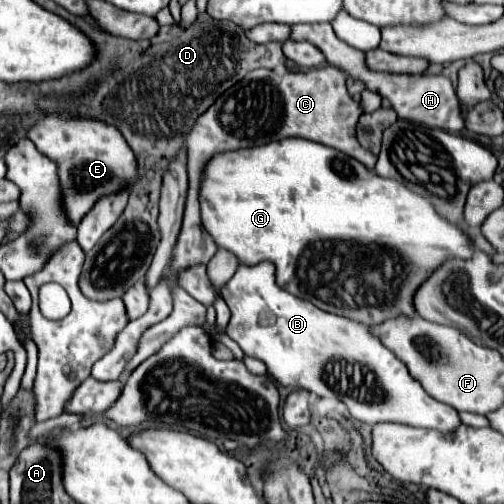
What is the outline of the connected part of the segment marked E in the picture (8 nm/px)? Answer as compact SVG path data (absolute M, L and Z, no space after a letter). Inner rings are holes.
M51 110L51 118L43 118L43 122L39 122L39 126L35 126L35 130L31 130L31 134L27 136L29 140L35 142L41 154L45 154L49 160L57 164L61 206L71 224L79 224L81 218L97 204L99 196L119 194L121 190L133 188L135 182L139 180L139 166L133 150L119 134L119 130L113 130L113 126L103 126L103 122L67 122L67 118L63 118L63 112L59 112L59 118L55 118L55 110Z

